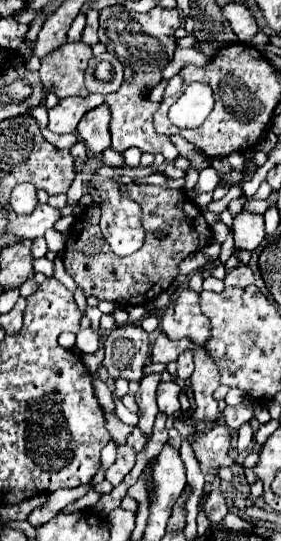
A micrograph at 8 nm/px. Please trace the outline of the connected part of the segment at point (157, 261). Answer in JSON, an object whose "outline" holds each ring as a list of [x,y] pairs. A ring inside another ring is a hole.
{"outline":[[[129,185],[129,199],[141,205],[141,219],[145,227],[145,243],[139,251],[129,257],[119,257],[111,251],[107,241],[103,241],[99,229],[101,209],[97,205],[85,209],[67,235],[67,245],[63,253],[65,271],[75,279],[77,287],[85,297],[93,295],[99,301],[115,301],[119,305],[143,305],[151,303],[159,293],[163,293],[173,279],[179,275],[177,265],[203,245],[211,241],[211,229],[197,209],[197,205],[183,193],[159,185]],[[153,229],[163,231],[163,237],[155,237]]]}

